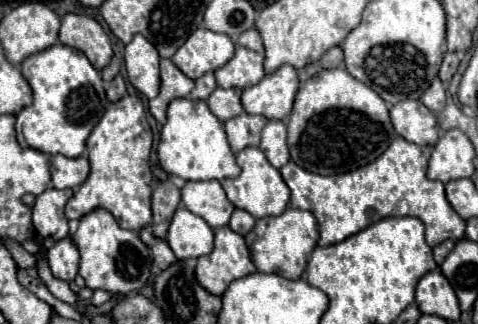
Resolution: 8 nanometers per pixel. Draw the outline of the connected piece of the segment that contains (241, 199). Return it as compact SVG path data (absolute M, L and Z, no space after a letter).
M245 148L237 154L237 164L241 166L241 174L233 180L223 182L223 190L235 208L249 212L253 218L279 216L289 204L289 188L283 182L279 170L275 170L265 154L259 148Z

